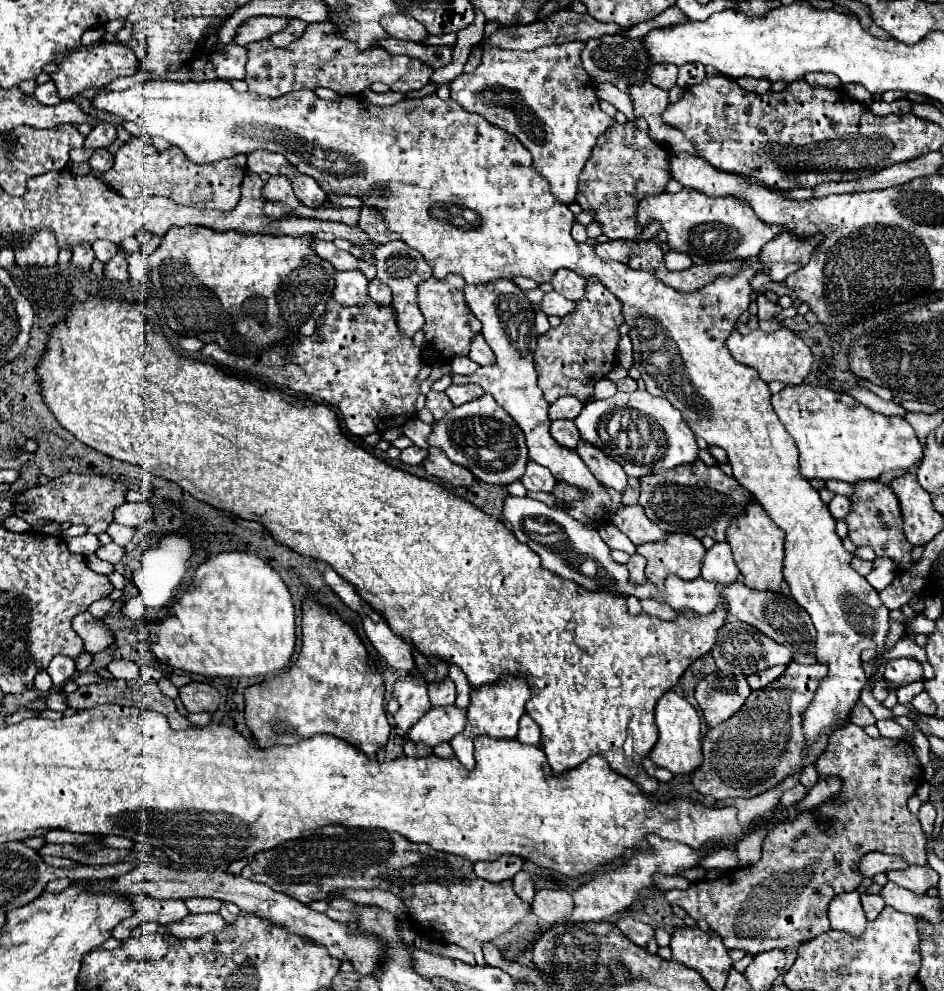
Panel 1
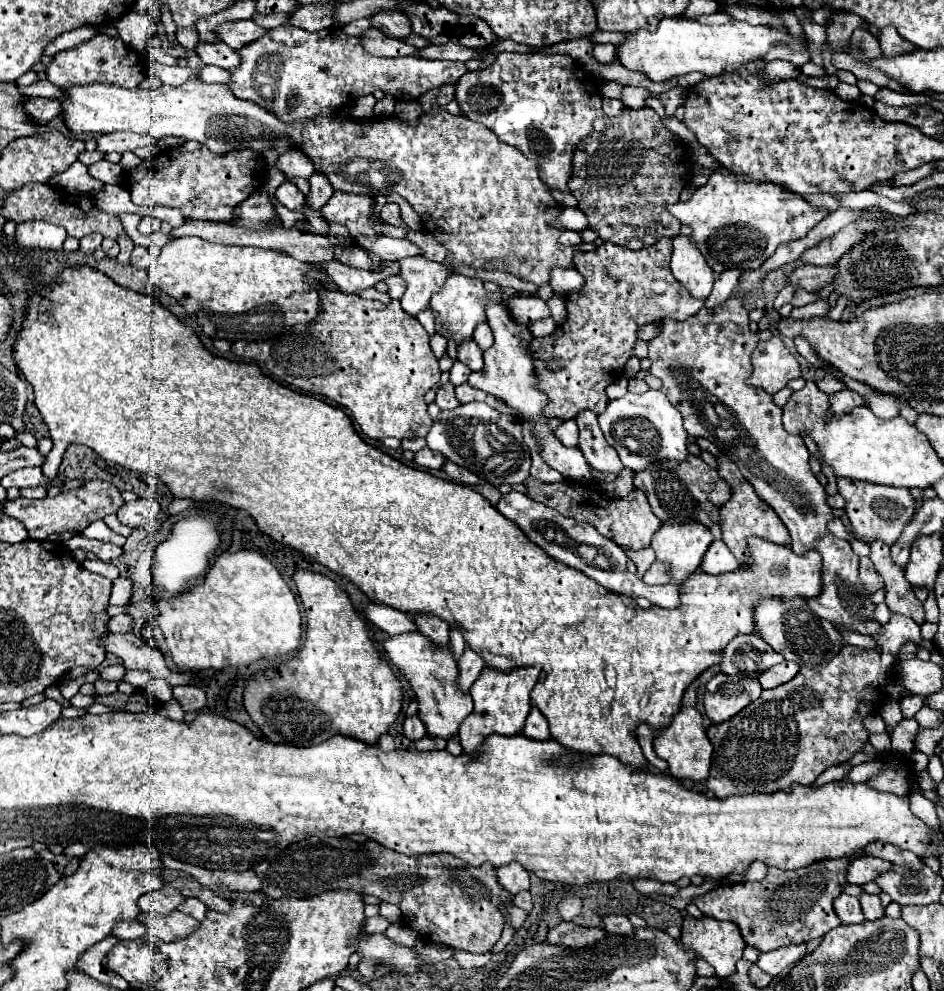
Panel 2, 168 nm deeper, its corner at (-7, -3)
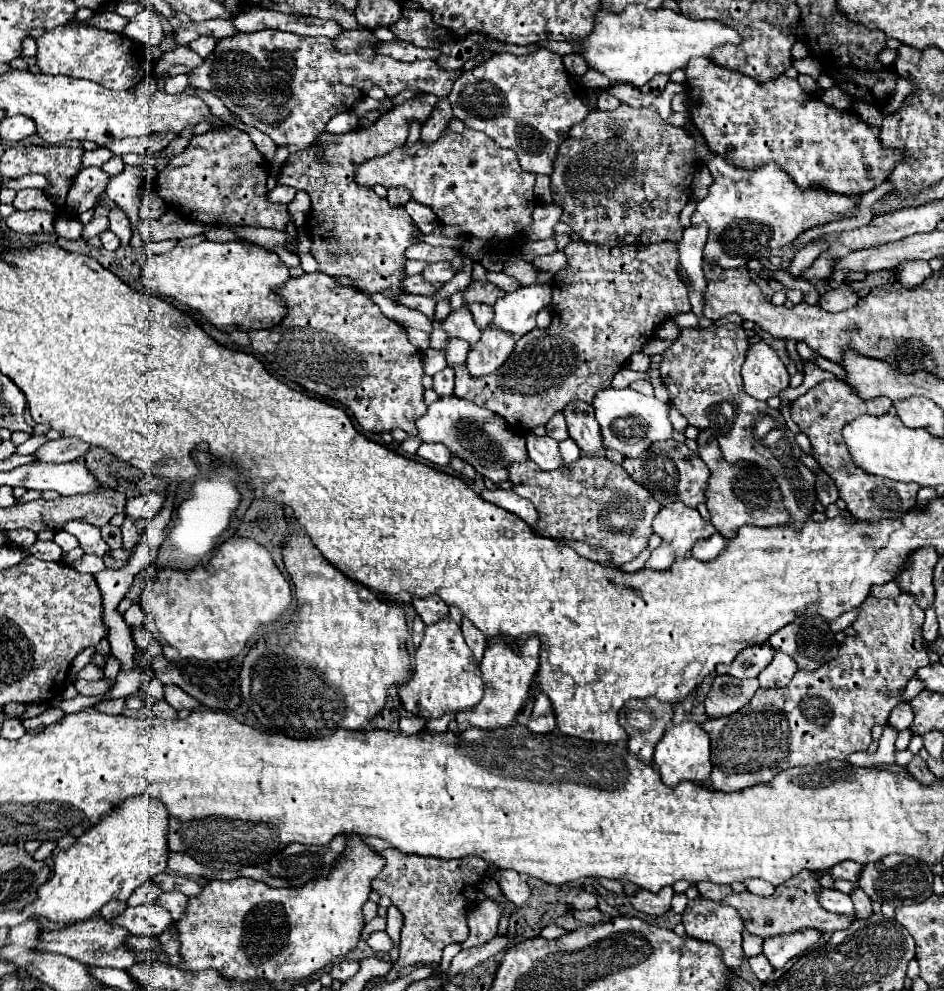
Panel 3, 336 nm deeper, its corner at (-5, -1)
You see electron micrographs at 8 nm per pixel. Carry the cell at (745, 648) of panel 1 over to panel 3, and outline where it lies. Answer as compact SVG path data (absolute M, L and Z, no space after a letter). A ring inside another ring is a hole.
M754 644L744 648L732 664L720 664L718 674L730 674L736 678L756 678L774 658L774 650L766 644Z

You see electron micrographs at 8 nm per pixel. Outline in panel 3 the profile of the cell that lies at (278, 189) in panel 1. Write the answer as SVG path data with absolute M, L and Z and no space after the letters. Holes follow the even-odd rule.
M278 184L270 194L268 194L268 198L270 198L270 202L278 202L278 204L290 204L292 200L294 200L294 194L296 194L296 190L294 188L290 188L290 186L284 186L284 184Z

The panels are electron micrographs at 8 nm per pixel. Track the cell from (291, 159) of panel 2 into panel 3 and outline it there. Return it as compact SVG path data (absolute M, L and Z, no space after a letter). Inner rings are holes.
M260 30L218 40L214 54L210 54L200 68L178 64L172 66L168 74L190 74L190 84L194 88L212 92L230 112L238 114L244 124L262 130L276 146L296 154L308 150L326 122L340 112L352 110L354 102L364 98L370 88L382 88L386 96L396 96L404 90L420 90L440 98L450 94L462 70L446 70L436 60L400 62L382 54L366 60L356 52L342 54L334 46L334 40L326 36Z

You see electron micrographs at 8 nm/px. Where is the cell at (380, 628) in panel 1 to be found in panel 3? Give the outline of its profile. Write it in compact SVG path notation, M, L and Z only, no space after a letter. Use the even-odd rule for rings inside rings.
M444 618L434 626L426 626L424 640L414 652L414 670L406 686L400 686L400 698L414 716L434 720L444 714L458 714L474 708L484 694L478 666L470 666L470 648L466 646L460 626L452 618Z

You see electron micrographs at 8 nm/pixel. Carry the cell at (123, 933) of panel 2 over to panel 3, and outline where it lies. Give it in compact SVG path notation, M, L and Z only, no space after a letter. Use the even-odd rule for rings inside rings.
M112 900L112 902L108 902L108 904L102 908L102 916L104 916L106 920L112 920L112 918L116 918L118 914L122 914L124 908L126 908L126 902L116 902L116 900Z

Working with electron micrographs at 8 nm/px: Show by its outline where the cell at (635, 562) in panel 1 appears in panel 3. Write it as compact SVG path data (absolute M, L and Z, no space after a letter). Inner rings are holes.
M660 544L652 556L646 562L646 568L650 570L668 570L674 564L674 550L670 550L670 546Z

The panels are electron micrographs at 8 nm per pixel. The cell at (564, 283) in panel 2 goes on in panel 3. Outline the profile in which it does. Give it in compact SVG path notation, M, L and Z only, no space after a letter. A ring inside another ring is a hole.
M554 252L554 254L548 254L548 256L536 256L534 258L534 266L538 270L544 270L544 272L550 272L550 274L558 274L560 270L566 268L566 256L564 252Z

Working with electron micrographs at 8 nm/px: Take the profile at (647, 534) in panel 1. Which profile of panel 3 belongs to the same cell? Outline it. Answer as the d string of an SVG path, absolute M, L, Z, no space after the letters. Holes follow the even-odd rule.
M580 458L574 466L562 466L552 472L540 472L534 462L510 466L514 492L528 498L538 514L538 534L550 538L584 540L592 546L604 546L614 554L614 564L634 560L646 546L652 534L652 520L660 506L650 498L644 486L638 486L626 470L608 458Z

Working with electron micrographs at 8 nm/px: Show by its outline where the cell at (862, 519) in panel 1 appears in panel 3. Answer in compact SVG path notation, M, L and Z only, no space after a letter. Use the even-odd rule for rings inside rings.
M842 380L820 382L812 390L808 390L804 396L800 396L796 402L792 402L792 420L810 438L812 456L822 466L822 470L834 480L834 484L840 490L840 498L846 502L846 510L856 520L868 520L868 522L878 522L882 518L894 520L894 518L902 518L902 514L910 512L912 506L916 506L916 492L920 486L904 484L904 482L890 482L888 478L866 474L858 470L854 462L850 462L850 456L846 456L848 448L842 438L842 426L862 414L874 414L874 416L886 414L890 406L892 406L890 398L862 400Z

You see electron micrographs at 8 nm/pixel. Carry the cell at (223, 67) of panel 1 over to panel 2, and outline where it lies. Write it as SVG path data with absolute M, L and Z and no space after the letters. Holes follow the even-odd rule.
M198 42L194 52L200 56L204 64L214 64L224 70L234 70L240 64L240 56L234 48L224 42Z

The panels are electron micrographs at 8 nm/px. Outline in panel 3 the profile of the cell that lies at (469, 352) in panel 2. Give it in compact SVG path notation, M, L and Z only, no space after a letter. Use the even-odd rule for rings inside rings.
M462 306L460 310L454 310L448 314L446 320L440 322L440 328L450 336L450 338L462 338L466 340L470 346L474 346L480 340L480 330L474 326L472 314L466 306Z

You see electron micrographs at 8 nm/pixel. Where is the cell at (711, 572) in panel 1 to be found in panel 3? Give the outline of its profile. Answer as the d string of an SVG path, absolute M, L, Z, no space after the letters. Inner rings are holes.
M714 534L714 536L698 542L698 546L694 546L694 550L692 550L692 556L700 562L710 562L720 556L724 546L726 546L726 540L722 540L718 534Z

